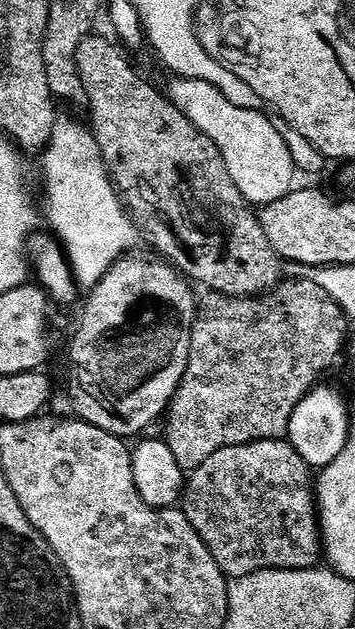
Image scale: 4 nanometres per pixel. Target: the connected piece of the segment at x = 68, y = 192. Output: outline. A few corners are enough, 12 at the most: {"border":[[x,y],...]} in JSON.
{"border":[[86,123],[41,159],[50,231],[80,289],[138,249]]}

